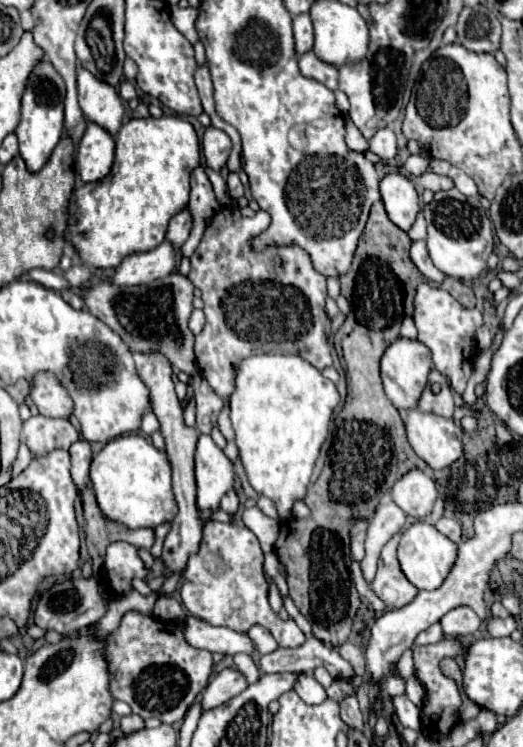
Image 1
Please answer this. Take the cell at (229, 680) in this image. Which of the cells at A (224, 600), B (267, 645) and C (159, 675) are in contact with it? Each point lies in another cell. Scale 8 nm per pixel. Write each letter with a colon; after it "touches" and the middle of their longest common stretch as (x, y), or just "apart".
A: apart
B: apart
C: touches (205, 686)

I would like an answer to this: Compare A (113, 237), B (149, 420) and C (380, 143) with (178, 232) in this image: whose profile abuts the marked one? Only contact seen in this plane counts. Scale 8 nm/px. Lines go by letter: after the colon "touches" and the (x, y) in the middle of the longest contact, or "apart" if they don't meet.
A: touches (171, 218)
B: apart
C: apart

